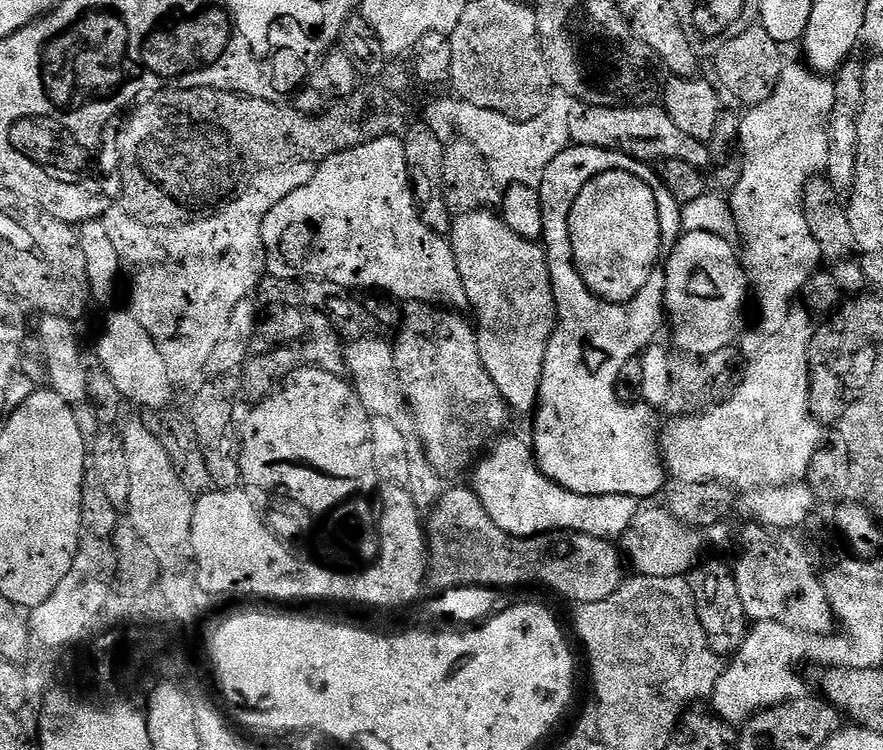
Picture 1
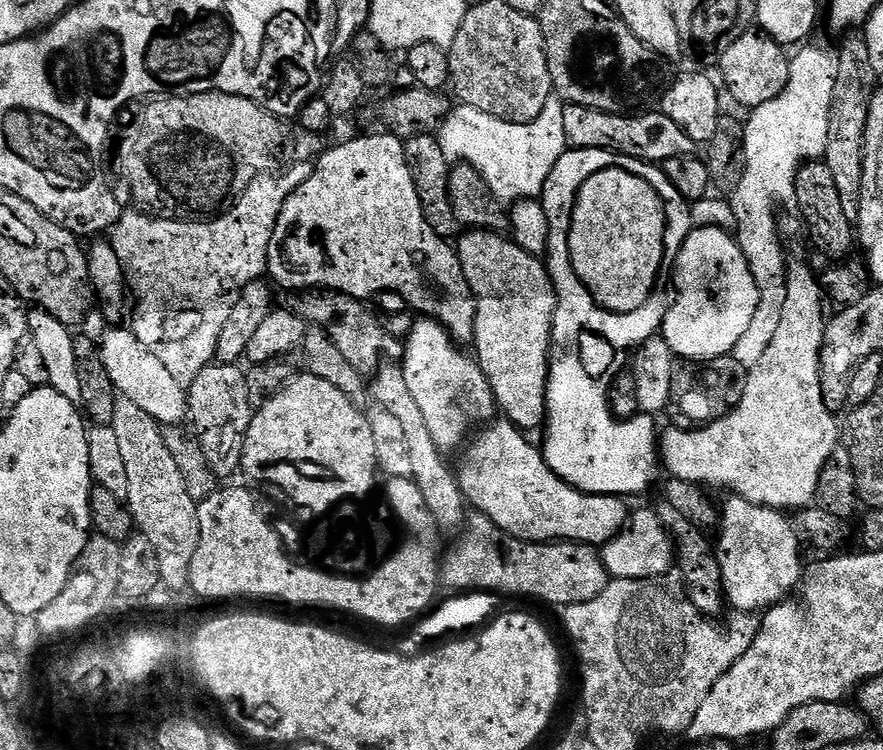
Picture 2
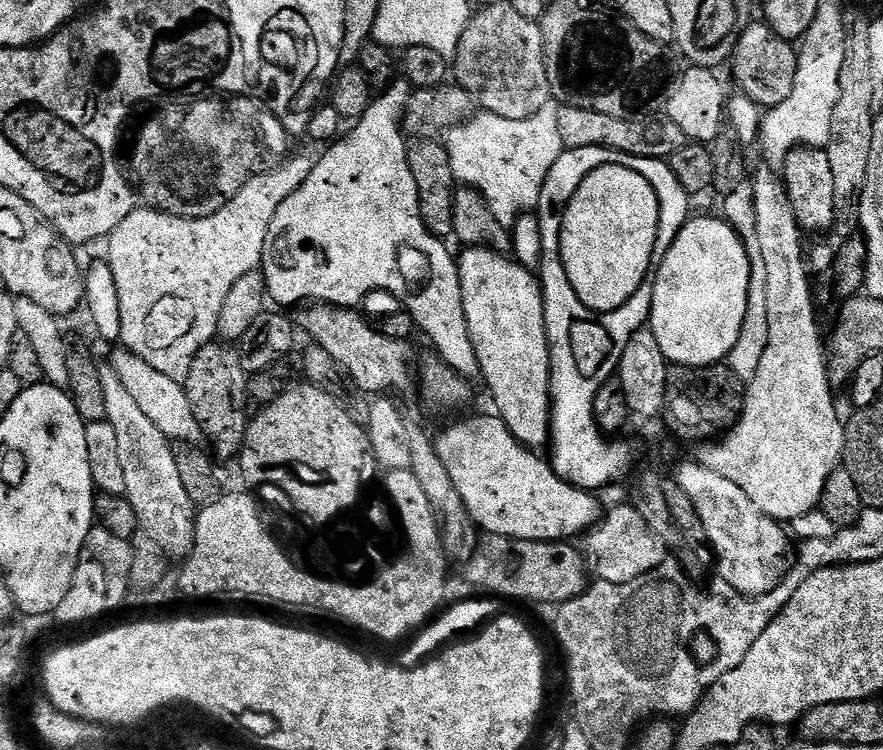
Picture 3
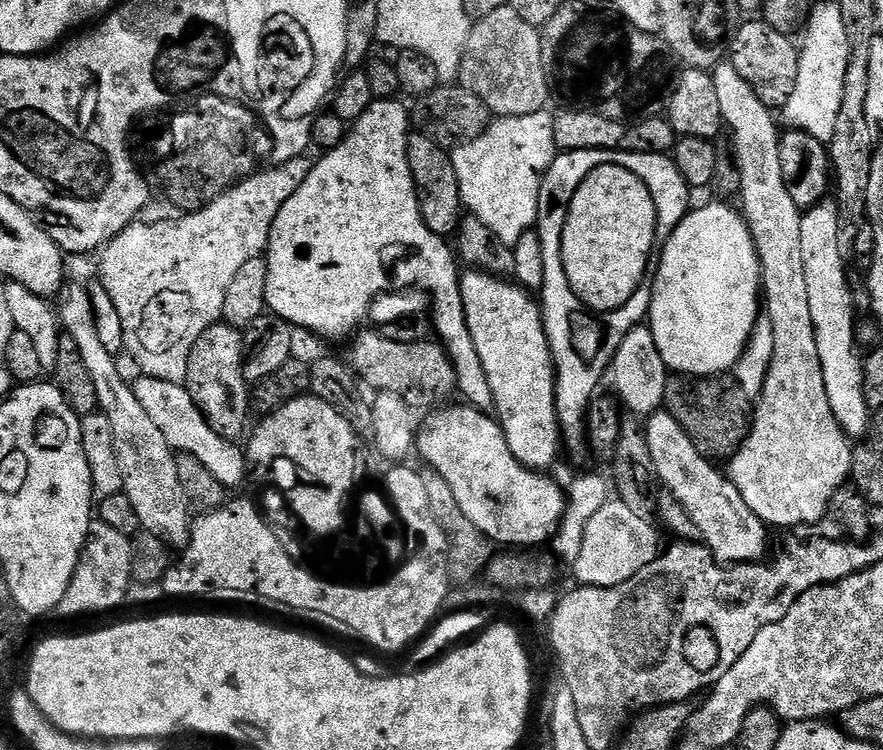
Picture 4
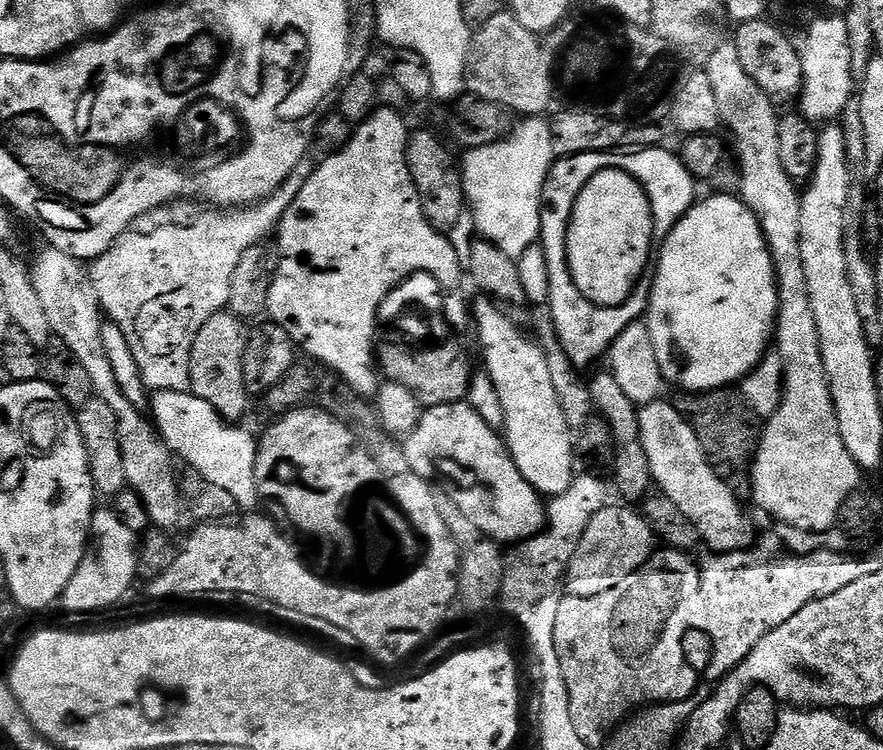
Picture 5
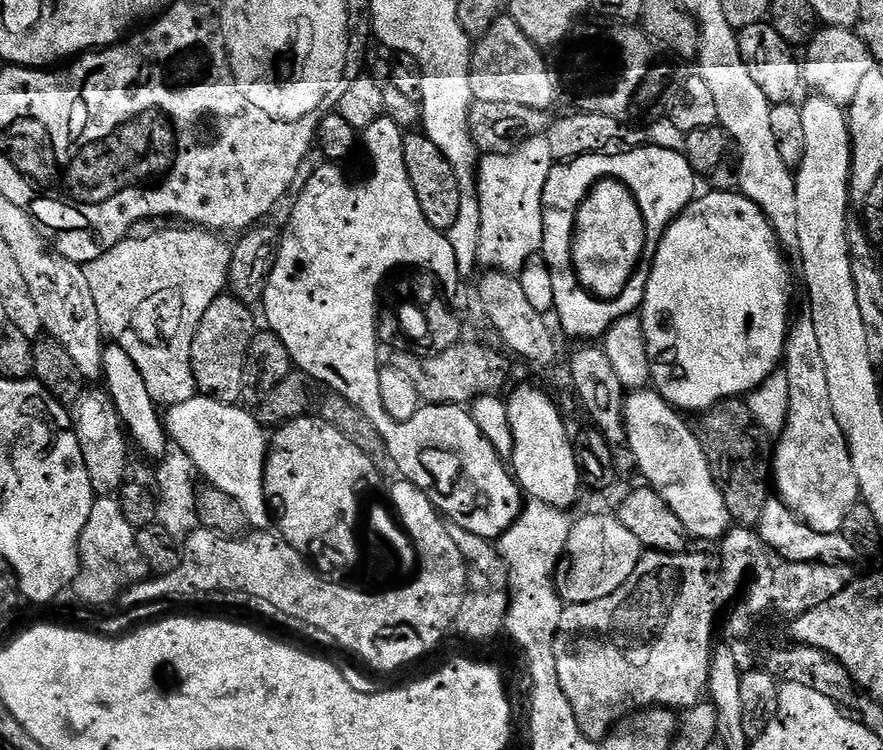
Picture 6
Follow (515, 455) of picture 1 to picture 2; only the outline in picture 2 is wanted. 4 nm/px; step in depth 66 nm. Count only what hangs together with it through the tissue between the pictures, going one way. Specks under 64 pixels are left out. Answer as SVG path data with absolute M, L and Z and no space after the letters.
M500 418L489 423L479 433L476 441L471 441L472 449L464 456L464 468L459 469L458 479L460 490L464 493L467 503L472 504L477 513L487 516L503 530L519 540L533 542L551 542L554 540L570 540L581 544L603 546L612 541L624 528L630 516L630 508L618 496L594 496L568 484L550 470L544 461L544 453L527 440L525 433L509 420Z

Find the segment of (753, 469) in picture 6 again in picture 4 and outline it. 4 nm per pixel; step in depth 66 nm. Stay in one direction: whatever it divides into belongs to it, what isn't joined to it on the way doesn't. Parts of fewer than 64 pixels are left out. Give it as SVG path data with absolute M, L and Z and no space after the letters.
M672 374L668 377L664 408L683 428L692 428L693 444L707 460L727 462L743 446L752 428L754 400L728 374L703 378Z

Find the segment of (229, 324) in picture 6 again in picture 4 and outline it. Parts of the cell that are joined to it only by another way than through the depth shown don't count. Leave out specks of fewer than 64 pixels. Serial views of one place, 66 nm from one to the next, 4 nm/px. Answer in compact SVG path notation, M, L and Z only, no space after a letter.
M223 322L209 326L202 338L194 342L194 350L190 350L183 383L206 422L221 438L236 442L249 431L250 385L244 379L244 332L241 329Z

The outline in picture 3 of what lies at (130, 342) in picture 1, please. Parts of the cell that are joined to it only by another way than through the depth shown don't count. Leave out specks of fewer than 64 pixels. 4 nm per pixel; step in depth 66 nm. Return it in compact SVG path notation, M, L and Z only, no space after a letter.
M119 350L112 356L110 366L118 374L122 386L126 386L126 391L134 397L134 402L162 430L162 434L172 442L187 442L199 445L202 440L202 433L196 415L192 412L192 407L188 401L188 395L184 393L184 385L174 378L166 378L166 374L158 374L152 366L141 356L136 356L127 350Z

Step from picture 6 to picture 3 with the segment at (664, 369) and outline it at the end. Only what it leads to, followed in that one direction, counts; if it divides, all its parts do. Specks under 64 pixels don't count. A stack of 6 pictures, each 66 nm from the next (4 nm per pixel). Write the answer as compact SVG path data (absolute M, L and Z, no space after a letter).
M712 216L689 219L673 240L676 241L669 246L664 261L663 256L659 261L650 288L650 330L658 338L669 365L711 368L727 361L734 342L738 342L748 309L754 265L748 261L739 234L726 221Z

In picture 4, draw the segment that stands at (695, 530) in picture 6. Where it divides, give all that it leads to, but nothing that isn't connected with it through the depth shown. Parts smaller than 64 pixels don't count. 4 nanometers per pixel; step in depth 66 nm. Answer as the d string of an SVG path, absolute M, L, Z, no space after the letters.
M661 410L647 417L644 429L661 485L685 507L700 532L701 541L716 561L723 566L759 563L770 548L769 529L750 510L741 492L727 475L721 471L719 473L715 469L717 467L702 455L671 412Z

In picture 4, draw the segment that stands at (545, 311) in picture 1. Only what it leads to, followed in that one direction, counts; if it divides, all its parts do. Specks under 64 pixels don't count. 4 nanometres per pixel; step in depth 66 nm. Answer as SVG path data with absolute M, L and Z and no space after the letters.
M468 270L461 275L460 293L466 310L466 326L470 326L470 338L474 338L474 350L482 358L482 367L494 394L494 412L500 429L506 434L509 450L527 468L548 470L562 448L560 419L556 416L556 374L552 363L552 347L544 331L544 317L539 303L532 301L533 293L521 288L508 278L490 276L486 272Z

